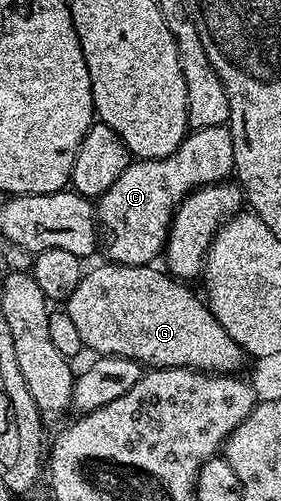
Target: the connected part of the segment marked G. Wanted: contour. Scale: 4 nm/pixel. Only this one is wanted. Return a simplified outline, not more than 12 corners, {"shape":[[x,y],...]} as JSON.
{"shape":[[98,265],[64,302],[87,350],[237,370],[244,350],[169,272]]}

